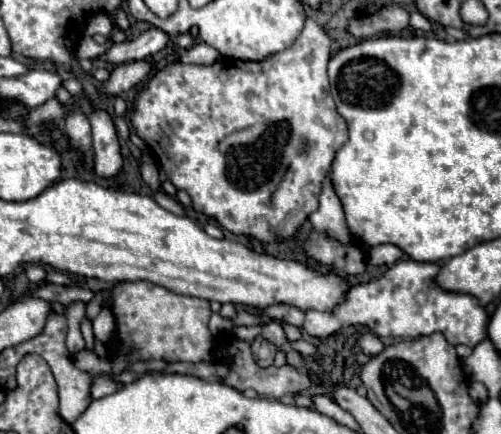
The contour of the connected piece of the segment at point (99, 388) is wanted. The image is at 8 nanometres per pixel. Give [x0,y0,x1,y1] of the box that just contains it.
[91,374,119,398]

